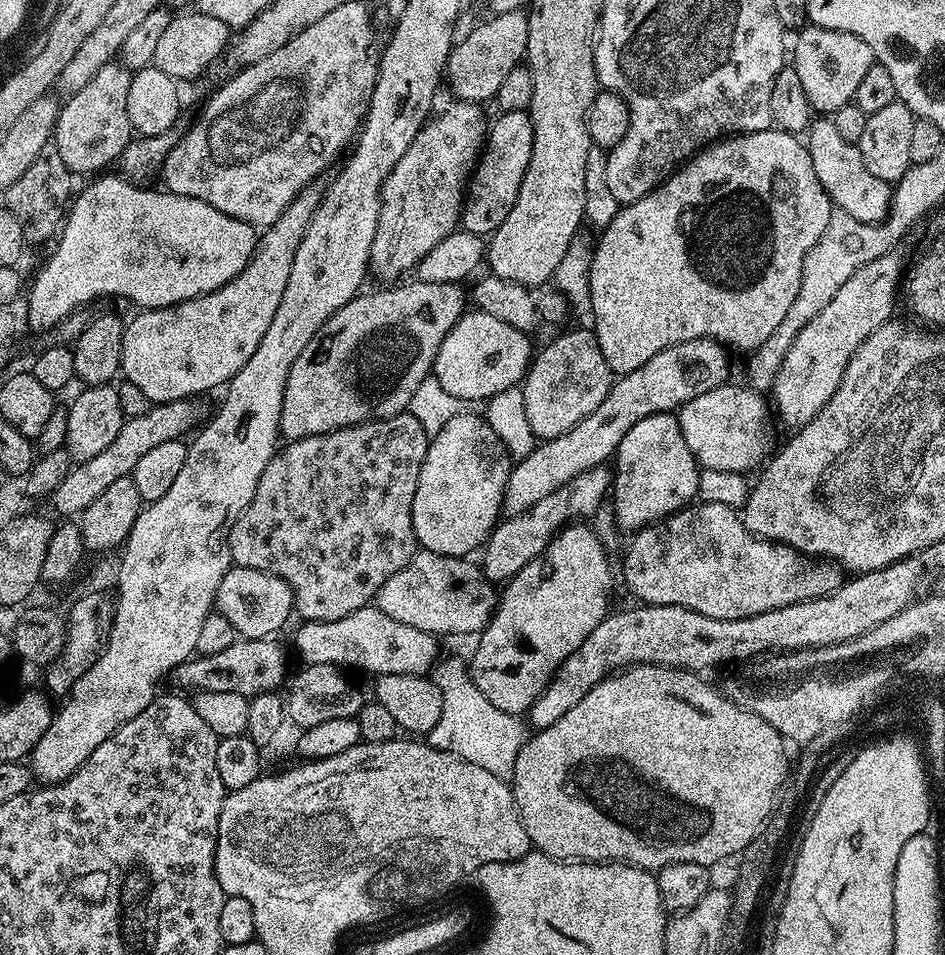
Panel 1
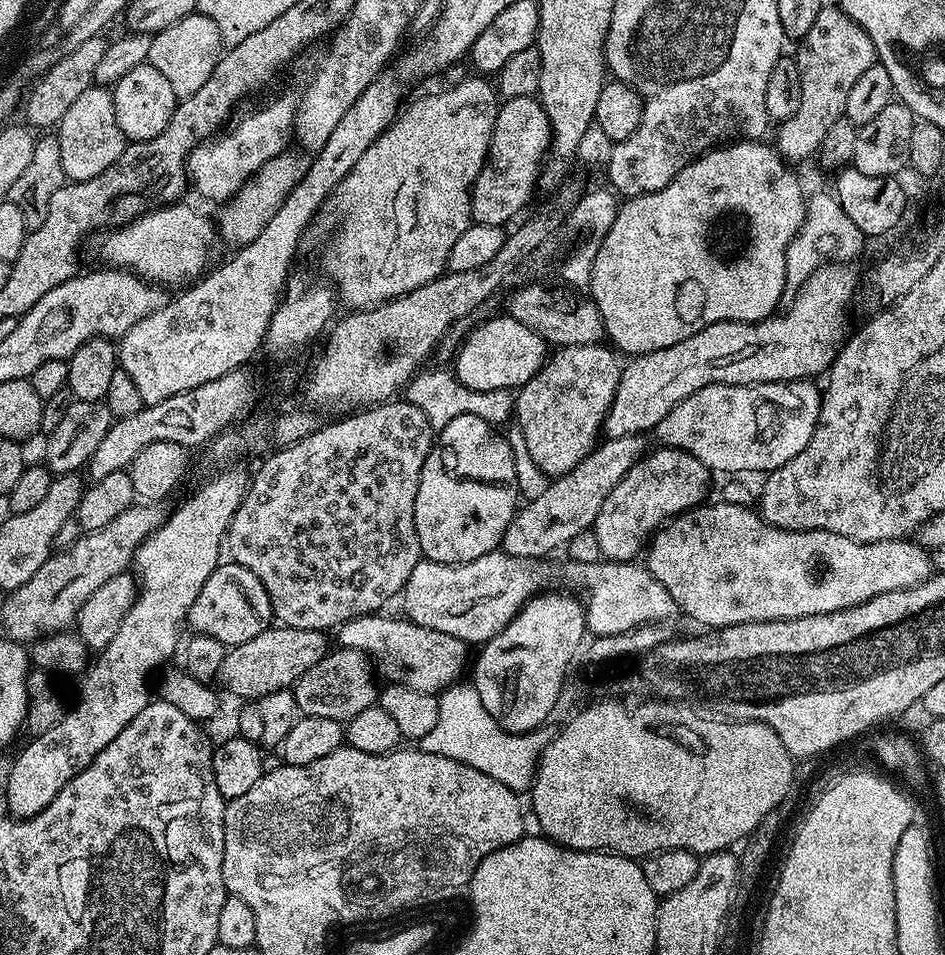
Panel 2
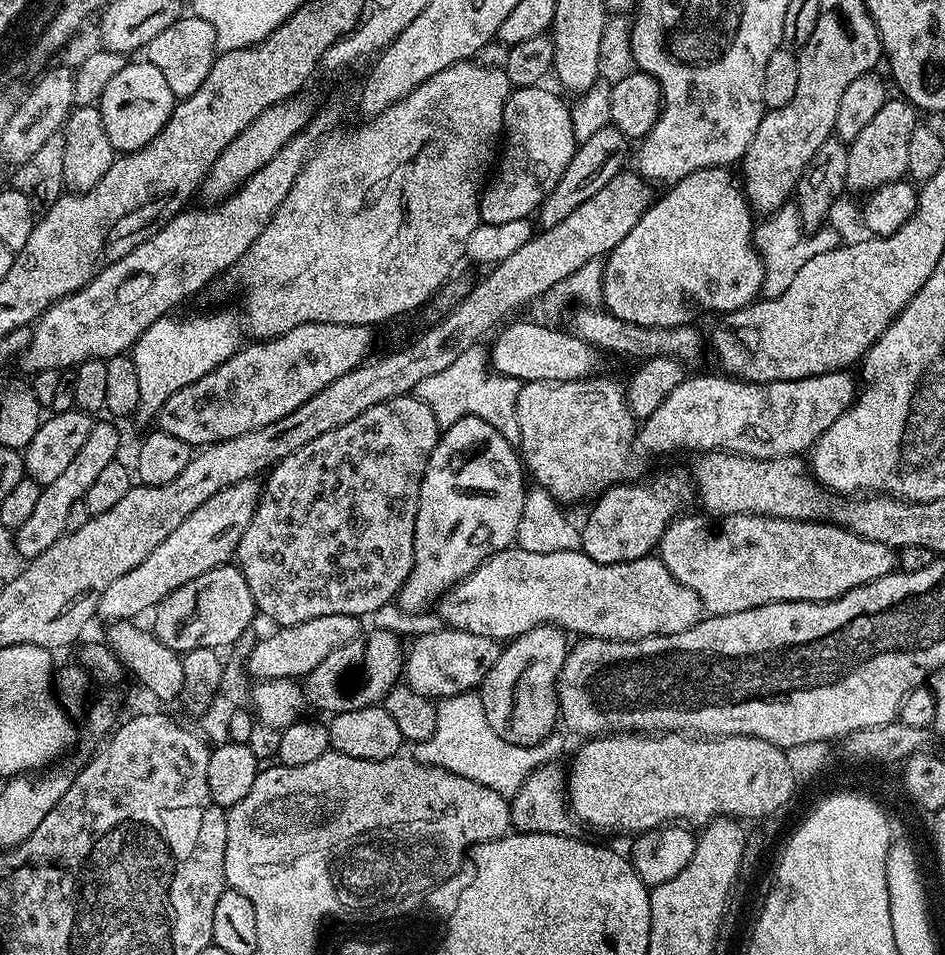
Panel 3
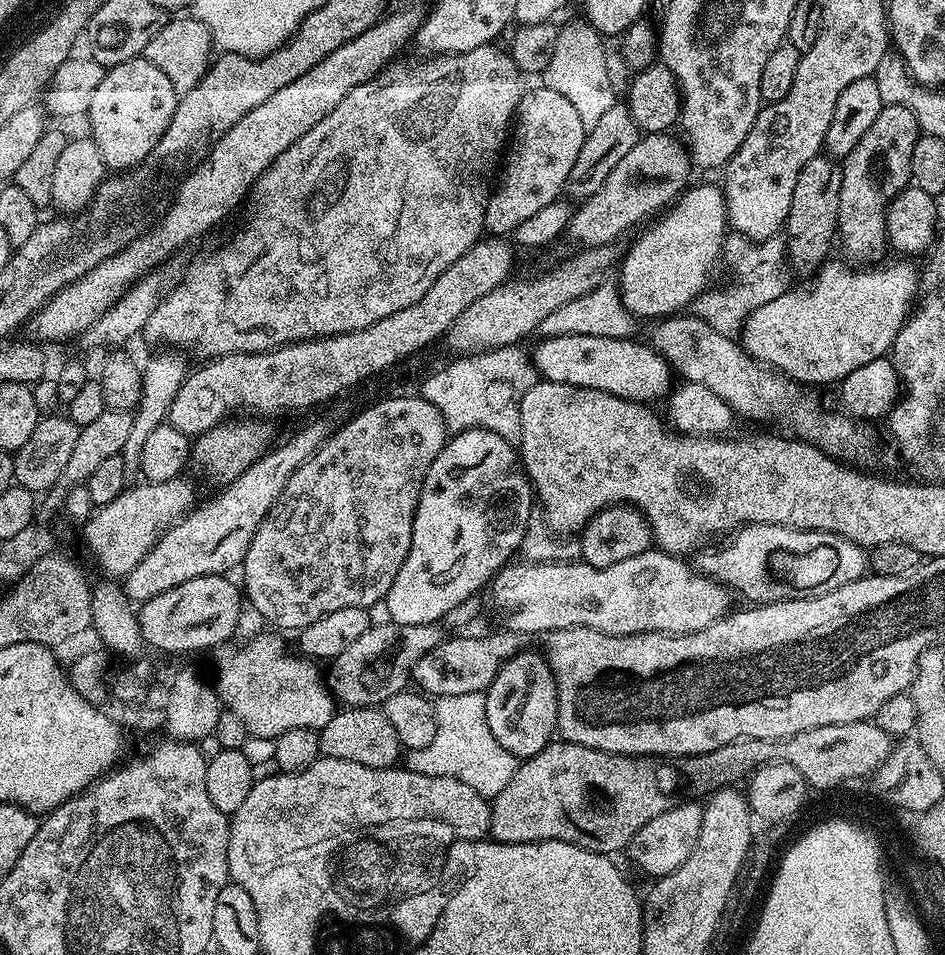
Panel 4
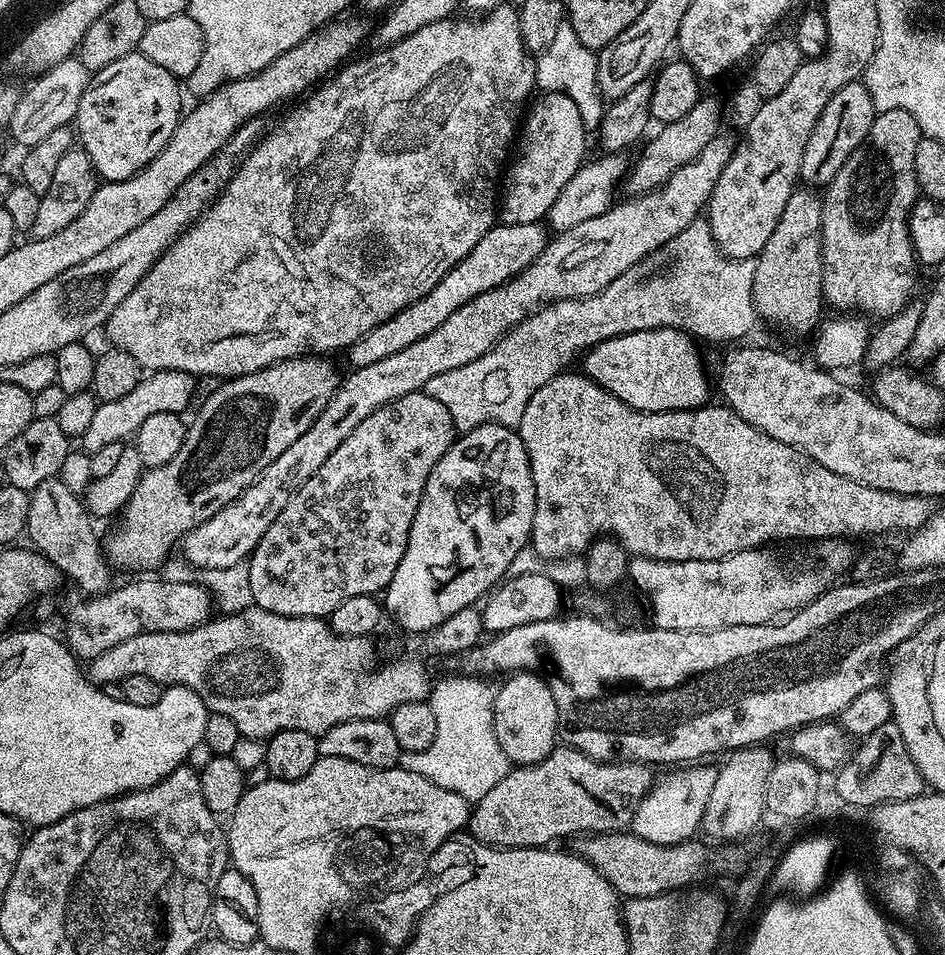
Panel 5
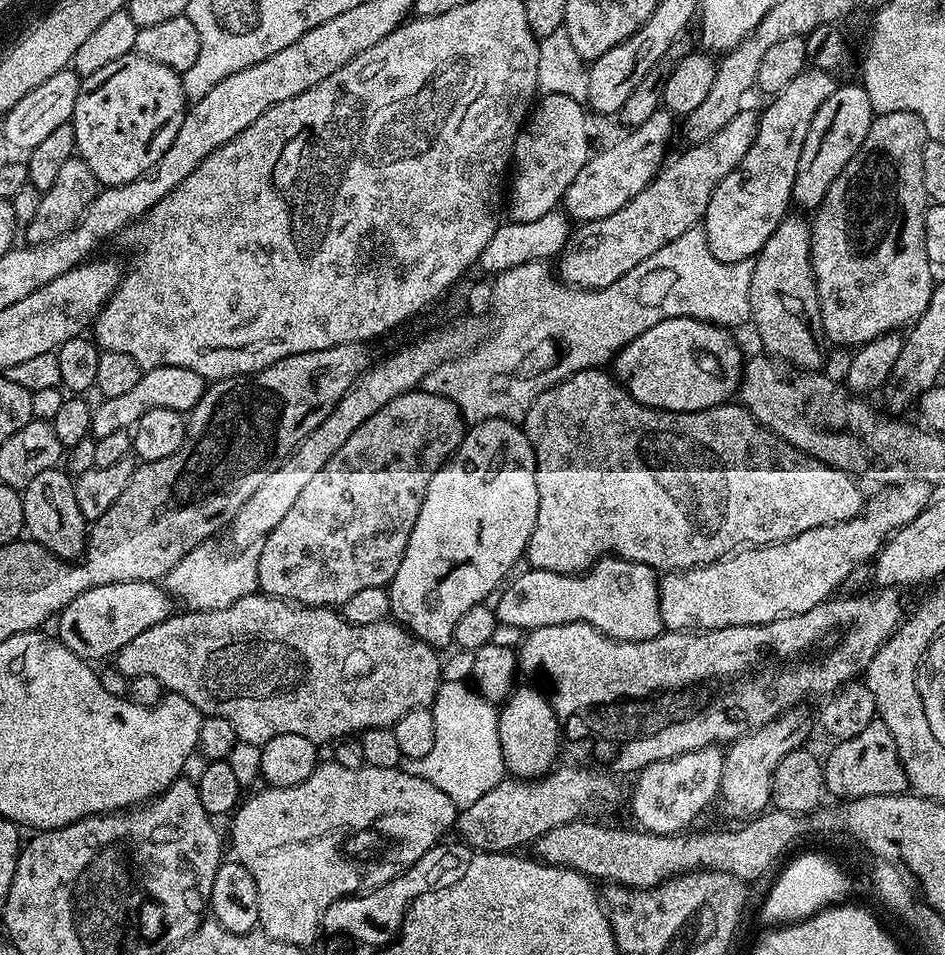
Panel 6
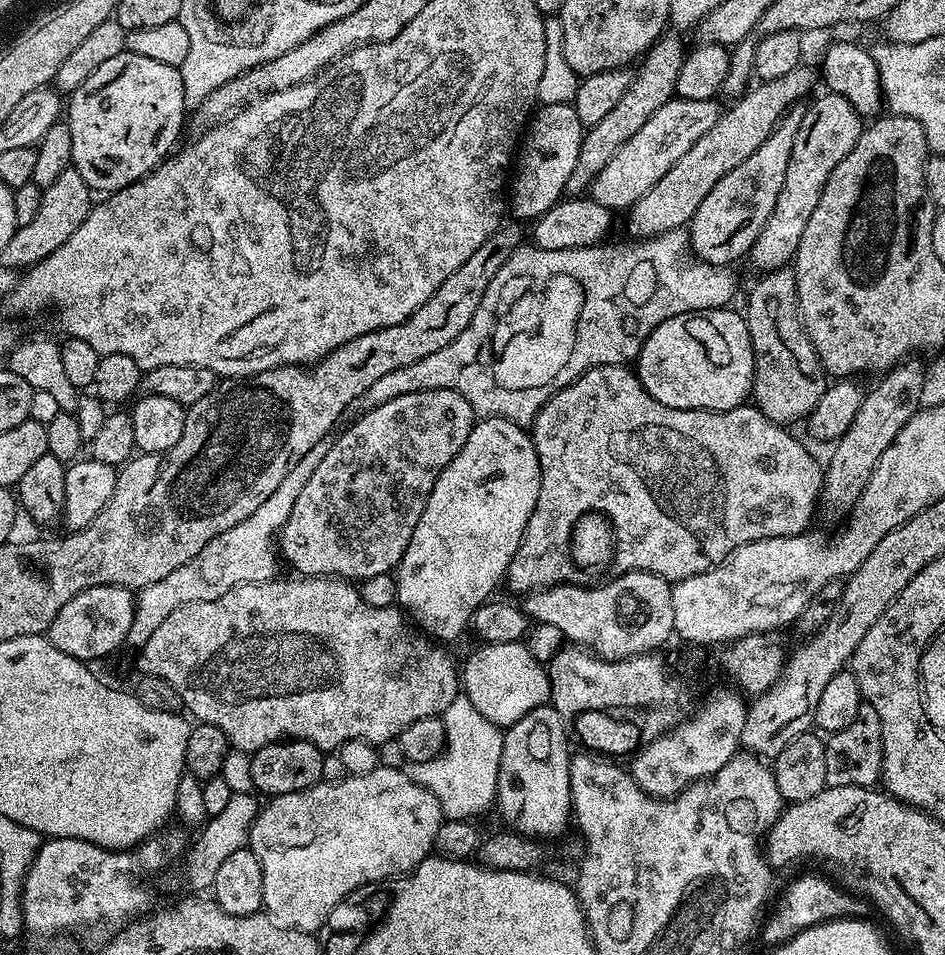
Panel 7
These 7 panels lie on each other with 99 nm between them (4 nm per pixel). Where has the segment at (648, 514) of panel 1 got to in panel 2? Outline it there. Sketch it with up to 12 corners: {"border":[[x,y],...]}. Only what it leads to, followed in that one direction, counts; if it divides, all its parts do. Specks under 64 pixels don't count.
{"border":[[677,448],[641,456],[594,525],[605,561],[632,562],[705,503],[710,470]]}

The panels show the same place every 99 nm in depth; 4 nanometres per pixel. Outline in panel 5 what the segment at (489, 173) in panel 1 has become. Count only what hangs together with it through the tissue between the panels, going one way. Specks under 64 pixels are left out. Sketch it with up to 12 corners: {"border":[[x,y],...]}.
{"border":[[537,95],[502,180],[501,224],[541,223],[586,160],[572,99]]}

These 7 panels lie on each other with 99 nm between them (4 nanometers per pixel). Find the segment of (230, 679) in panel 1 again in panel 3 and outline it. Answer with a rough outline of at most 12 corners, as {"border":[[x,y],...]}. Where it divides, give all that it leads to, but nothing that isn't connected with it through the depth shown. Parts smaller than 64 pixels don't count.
{"border":[[359,616],[277,627],[253,646],[256,682],[306,677],[361,635]]}

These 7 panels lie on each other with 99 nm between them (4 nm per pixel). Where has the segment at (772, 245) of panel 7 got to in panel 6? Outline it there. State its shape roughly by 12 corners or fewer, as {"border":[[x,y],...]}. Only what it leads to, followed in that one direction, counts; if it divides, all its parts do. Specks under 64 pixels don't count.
{"border":[[859,83],[818,106],[792,204],[820,207],[873,119]]}

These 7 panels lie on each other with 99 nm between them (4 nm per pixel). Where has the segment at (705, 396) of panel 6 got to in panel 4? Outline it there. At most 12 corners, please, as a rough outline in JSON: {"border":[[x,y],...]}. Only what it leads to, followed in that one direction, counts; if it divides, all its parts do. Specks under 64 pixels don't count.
{"border":[[544,336],[533,369],[647,405],[674,373],[636,338]]}

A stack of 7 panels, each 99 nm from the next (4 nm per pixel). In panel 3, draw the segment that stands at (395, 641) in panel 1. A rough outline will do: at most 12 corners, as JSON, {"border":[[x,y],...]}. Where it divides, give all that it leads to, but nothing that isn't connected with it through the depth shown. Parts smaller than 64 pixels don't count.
{"border":[[440,626],[407,645],[402,680],[433,698],[471,692],[501,645]]}

